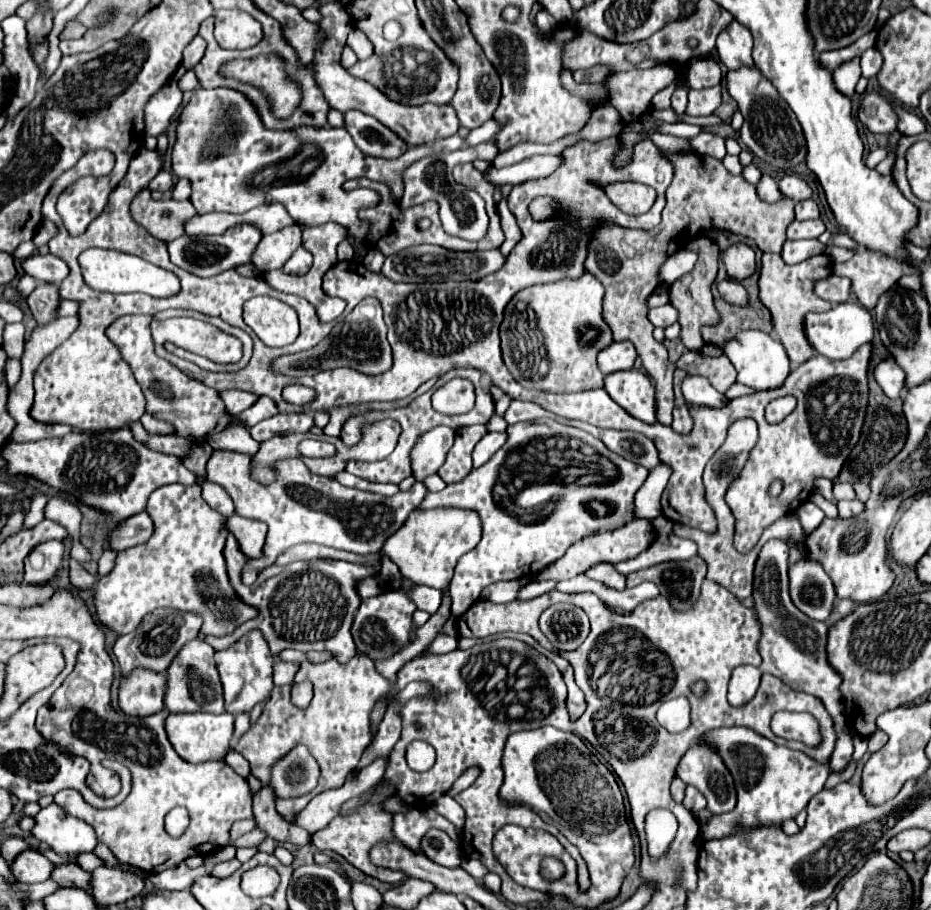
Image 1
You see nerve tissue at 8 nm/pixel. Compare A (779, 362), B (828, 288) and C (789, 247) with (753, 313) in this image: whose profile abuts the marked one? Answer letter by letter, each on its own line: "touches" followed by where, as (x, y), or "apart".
A: touches (746, 329)
B: apart
C: apart

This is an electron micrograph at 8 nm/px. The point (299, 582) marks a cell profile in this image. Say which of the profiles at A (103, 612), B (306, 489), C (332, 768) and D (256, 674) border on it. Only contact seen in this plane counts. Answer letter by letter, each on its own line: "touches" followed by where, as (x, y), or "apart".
A: touches (233, 588)
B: touches (257, 575)
C: touches (347, 662)
D: touches (264, 639)

